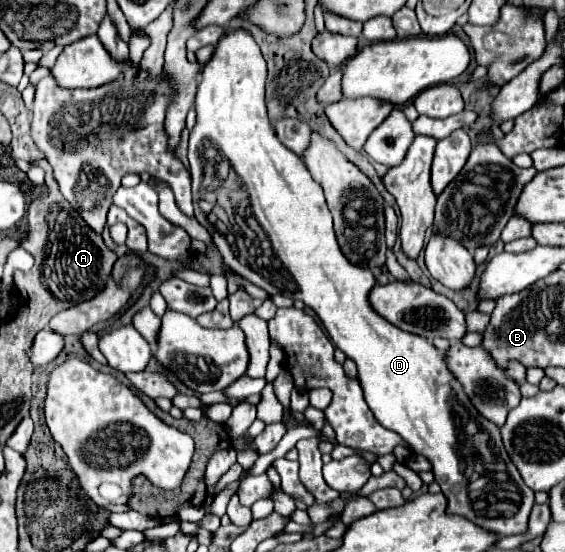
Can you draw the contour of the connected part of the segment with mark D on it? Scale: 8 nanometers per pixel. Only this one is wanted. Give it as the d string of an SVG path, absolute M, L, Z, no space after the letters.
M237 29L233 33L225 33L211 57L211 61L203 67L201 81L195 95L195 109L197 109L197 123L189 135L189 171L193 177L193 205L195 205L195 219L201 219L201 225L207 229L207 217L199 209L199 189L203 183L203 161L201 149L205 141L217 145L221 155L231 163L233 171L243 181L243 191L249 197L253 217L259 221L259 227L265 233L265 241L253 233L249 225L237 225L233 231L237 241L227 241L223 233L217 233L209 225L209 233L213 235L213 243L217 245L225 263L249 279L251 283L263 287L269 295L285 295L289 299L301 299L307 307L311 307L321 323L325 325L331 341L339 347L347 357L357 363L359 369L359 383L365 391L365 401L371 407L375 419L399 433L415 453L429 457L433 463L433 473L437 483L441 485L443 495L449 499L449 513L457 513L473 521L475 525L489 529L497 535L515 535L527 531L527 519L531 507L535 503L533 491L523 483L517 467L511 463L499 435L499 427L491 425L491 421L479 417L475 413L471 401L463 395L463 387L451 377L447 365L443 363L443 353L437 351L427 339L401 331L399 327L391 325L383 319L369 303L369 291L375 287L375 275L371 269L353 265L341 251L335 231L331 213L325 205L323 187L311 177L309 169L303 165L303 159L289 151L275 135L275 129L267 117L265 107L265 79L267 79L267 65L261 55L261 49L253 41L253 37Z

